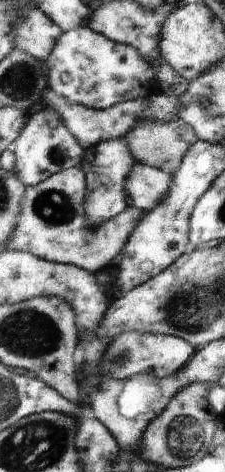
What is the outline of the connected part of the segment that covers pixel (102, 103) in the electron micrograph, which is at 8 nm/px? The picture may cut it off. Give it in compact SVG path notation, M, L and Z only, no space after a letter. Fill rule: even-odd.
M89 27L62 31L44 62L48 68L47 82L53 92L77 106L93 110L103 110L149 94L151 88L147 86L151 86L149 82L155 76L153 66L133 46L117 43Z

